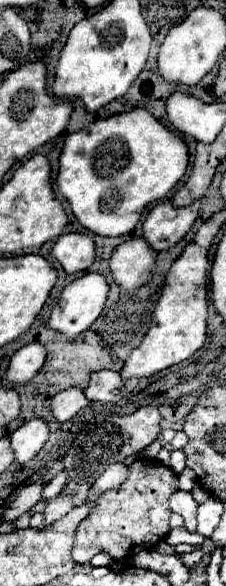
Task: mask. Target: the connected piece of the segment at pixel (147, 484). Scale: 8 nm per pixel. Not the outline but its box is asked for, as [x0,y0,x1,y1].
[72,459,177,564]

